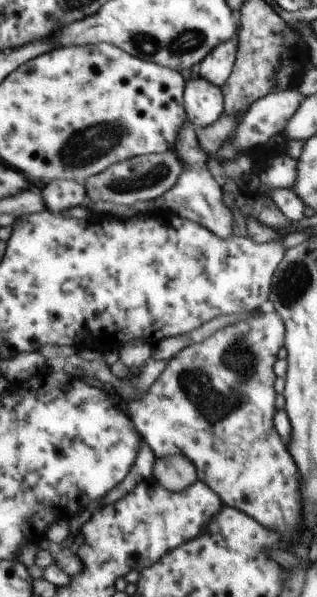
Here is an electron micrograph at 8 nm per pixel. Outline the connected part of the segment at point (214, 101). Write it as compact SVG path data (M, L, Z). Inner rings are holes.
M188 78L185 108L188 122L194 127L214 125L225 115L225 96L220 87L205 82L205 78Z

